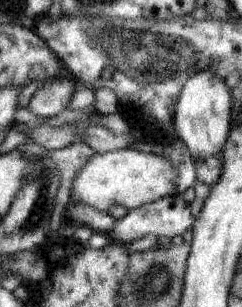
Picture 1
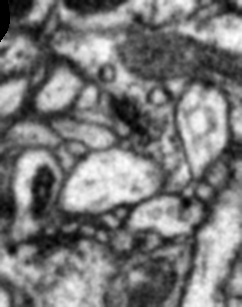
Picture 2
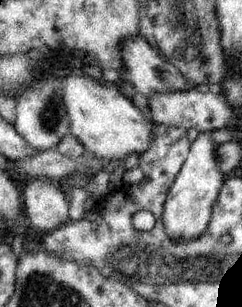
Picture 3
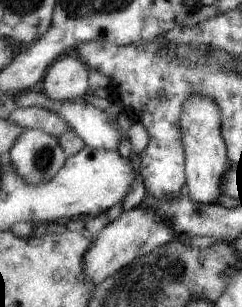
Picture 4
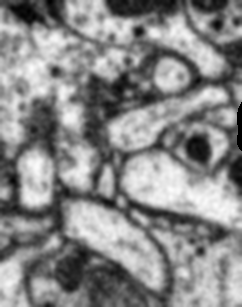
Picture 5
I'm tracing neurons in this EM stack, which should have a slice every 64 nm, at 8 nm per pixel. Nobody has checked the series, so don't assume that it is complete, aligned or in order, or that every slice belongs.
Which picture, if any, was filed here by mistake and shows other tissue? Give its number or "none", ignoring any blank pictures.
none

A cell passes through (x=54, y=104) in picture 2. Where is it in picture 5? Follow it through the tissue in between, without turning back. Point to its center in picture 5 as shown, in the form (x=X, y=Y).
(x=171, y=76)

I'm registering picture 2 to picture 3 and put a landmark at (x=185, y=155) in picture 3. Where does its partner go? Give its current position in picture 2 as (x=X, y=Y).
(x=184, y=169)

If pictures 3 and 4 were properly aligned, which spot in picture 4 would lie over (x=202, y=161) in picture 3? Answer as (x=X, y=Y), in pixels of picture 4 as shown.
(x=202, y=168)

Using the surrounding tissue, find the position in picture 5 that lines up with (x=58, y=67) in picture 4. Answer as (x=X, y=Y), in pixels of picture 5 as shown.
(x=183, y=67)

